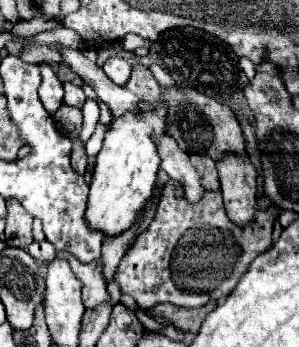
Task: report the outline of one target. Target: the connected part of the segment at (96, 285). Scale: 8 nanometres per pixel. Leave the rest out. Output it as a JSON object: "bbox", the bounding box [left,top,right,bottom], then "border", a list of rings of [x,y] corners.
{"bbox":[56,251,108,309],"border":[[[56,251],[56,257],[66,259],[70,263],[72,271],[76,273],[76,277],[80,279],[80,283],[82,283],[82,301],[84,301],[86,309],[94,309],[96,305],[100,305],[108,299],[100,259],[92,261],[92,263],[80,263],[68,251]]]}

